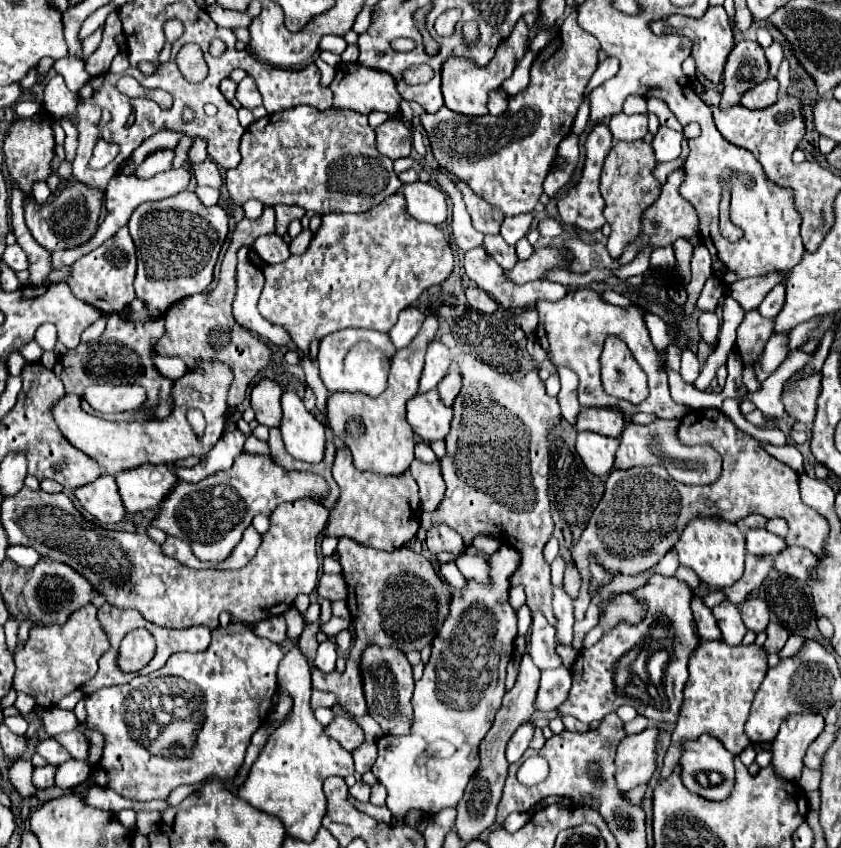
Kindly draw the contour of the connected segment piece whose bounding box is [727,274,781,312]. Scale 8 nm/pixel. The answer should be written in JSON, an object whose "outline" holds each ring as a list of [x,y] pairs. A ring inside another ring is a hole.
{"outline":[[[771,274],[771,276],[763,276],[763,278],[745,278],[739,282],[733,282],[727,288],[727,294],[733,296],[737,302],[741,302],[743,310],[755,310],[759,306],[759,302],[767,296],[767,292],[775,286],[781,284],[781,276]]]}

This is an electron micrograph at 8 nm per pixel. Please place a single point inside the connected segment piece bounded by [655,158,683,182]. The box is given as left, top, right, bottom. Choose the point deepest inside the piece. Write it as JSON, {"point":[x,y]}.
{"point":[666,168]}

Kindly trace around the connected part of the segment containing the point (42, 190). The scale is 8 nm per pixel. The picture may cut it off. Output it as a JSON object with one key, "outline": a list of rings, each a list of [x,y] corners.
{"outline":[[[37,181],[32,187],[32,195],[38,204],[47,202],[51,191],[46,182]]]}

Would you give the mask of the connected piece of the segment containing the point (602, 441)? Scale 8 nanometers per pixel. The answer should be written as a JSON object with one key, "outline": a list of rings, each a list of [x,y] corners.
{"outline":[[[579,432],[577,434],[577,452],[585,464],[585,468],[595,476],[605,476],[613,470],[615,452],[619,440],[607,438],[595,432]]]}

